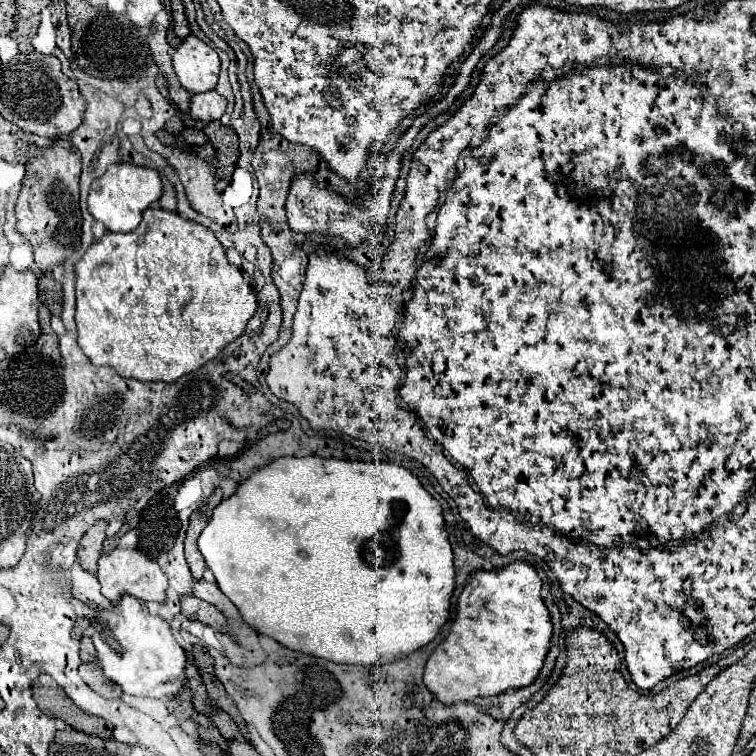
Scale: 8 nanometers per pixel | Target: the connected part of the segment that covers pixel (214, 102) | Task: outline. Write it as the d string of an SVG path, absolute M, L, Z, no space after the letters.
M216 90L192 96L190 116L194 120L202 120L202 122L220 120L220 116L224 114L224 110L226 110L226 100Z

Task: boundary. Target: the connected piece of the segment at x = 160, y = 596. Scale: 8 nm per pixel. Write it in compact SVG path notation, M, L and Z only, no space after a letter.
M116 546L112 552L106 552L98 560L98 572L96 572L100 584L102 584L102 594L108 600L118 600L122 594L132 594L140 600L156 600L164 602L166 598L166 588L168 588L168 578L162 572L160 564L142 554L138 548L120 548Z

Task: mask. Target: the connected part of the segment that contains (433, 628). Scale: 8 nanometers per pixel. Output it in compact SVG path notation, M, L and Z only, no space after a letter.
M288 456L278 458L258 470L254 470L248 480L244 480L230 498L224 498L208 520L208 526L198 538L198 548L212 570L220 590L238 606L246 624L256 628L256 632L266 634L290 650L306 652L336 664L366 664L378 666L402 658L424 644L428 644L448 620L450 596L454 590L454 562L448 534L444 530L444 518L440 504L422 488L420 480L406 468L390 462L356 462L344 458L324 458L312 456Z

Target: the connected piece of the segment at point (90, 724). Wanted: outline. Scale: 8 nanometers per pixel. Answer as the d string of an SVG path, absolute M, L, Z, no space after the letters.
M40 674L32 684L32 696L44 714L56 716L54 719L58 730L64 730L66 724L70 724L84 734L94 734L94 736L102 736L102 738L112 736L112 726L104 718L96 718L96 716L82 712L66 696L66 692L54 682L52 676Z

